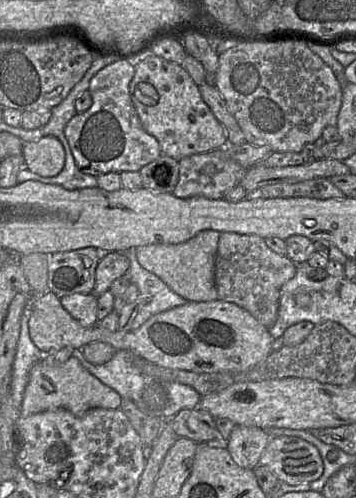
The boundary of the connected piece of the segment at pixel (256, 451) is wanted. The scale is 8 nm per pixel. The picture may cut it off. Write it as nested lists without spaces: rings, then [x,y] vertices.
[[[236,425],[227,442],[227,450],[237,465],[253,469],[260,462],[271,437],[269,433],[254,426]]]

